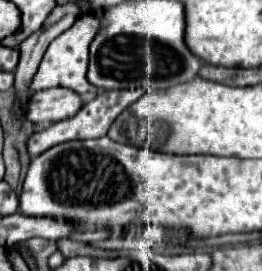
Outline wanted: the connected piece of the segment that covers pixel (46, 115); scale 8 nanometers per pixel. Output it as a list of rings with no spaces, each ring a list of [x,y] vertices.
[[[45,89],[41,93],[31,93],[29,103],[25,107],[27,119],[31,123],[57,123],[73,117],[83,107],[79,93],[71,89]]]

